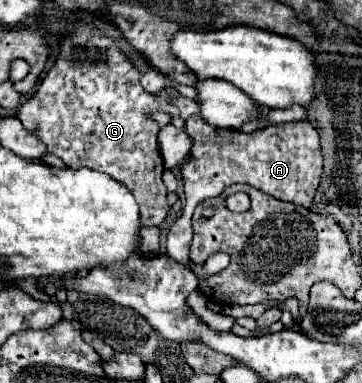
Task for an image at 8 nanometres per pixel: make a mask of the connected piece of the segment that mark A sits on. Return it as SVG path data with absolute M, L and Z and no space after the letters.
M193 114L185 122L185 132L193 138L193 148L187 162L181 164L185 190L183 214L167 234L165 248L173 260L183 264L189 262L189 242L193 238L191 212L195 210L195 206L205 198L219 196L227 186L235 182L245 182L269 194L271 198L311 208L321 180L323 154L319 146L319 134L307 120L285 122L257 130L253 134L243 134L227 128L213 128L205 124L197 114Z

